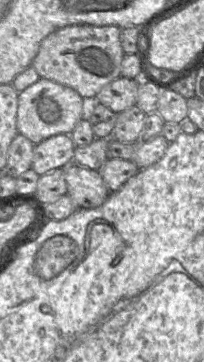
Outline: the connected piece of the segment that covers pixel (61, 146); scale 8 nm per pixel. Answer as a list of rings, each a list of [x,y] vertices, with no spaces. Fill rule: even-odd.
[[[70,134],[51,136],[35,144],[32,168],[41,176],[67,166],[74,160],[75,147]]]

